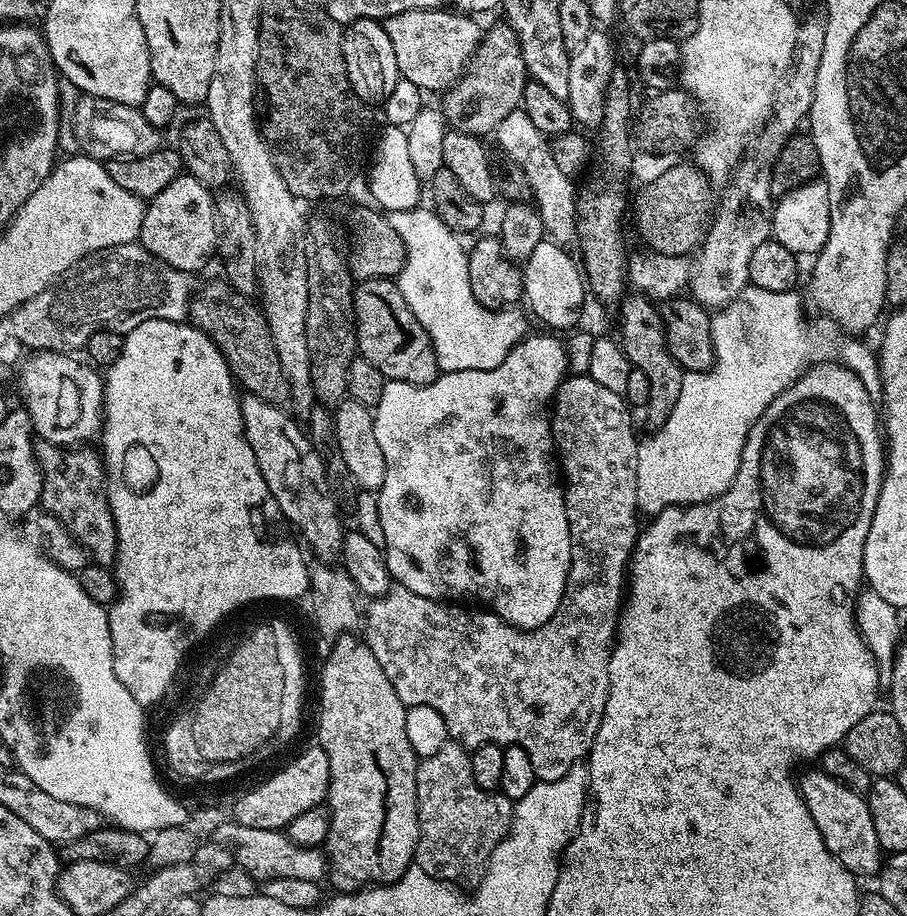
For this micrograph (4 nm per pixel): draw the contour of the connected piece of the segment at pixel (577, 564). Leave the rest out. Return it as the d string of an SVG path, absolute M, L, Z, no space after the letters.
M569 374L558 386L555 396L550 405L550 419L552 421L552 441L556 443L556 455L560 471L562 473L562 483L564 485L564 501L566 502L566 518L570 522L570 542L572 543L572 561L568 571L568 581L566 590L562 594L562 602L558 602L558 610L554 610L552 617L542 626L537 628L516 628L508 624L501 616L487 610L476 610L471 612L468 606L461 606L456 602L441 602L422 598L414 594L414 590L406 590L398 583L393 583L386 594L375 597L372 604L366 608L366 623L363 625L362 632L366 637L366 643L378 658L378 666L386 670L386 678L390 678L390 686L394 686L394 694L407 707L430 706L442 714L442 722L446 722L446 730L449 737L455 743L464 745L471 750L483 744L498 744L507 746L517 744L530 754L530 762L534 762L537 781L557 780L570 770L570 766L581 763L592 751L592 743L598 734L598 726L602 726L602 714L606 710L606 698L608 697L608 687L610 678L610 658L612 657L612 646L616 638L616 629L620 618L622 607L622 597L626 592L626 569L629 567L632 550L636 547L636 471L638 470L638 435L632 429L632 416L628 413L628 404L624 401L625 397L614 390L606 390L606 386L594 382L586 374Z

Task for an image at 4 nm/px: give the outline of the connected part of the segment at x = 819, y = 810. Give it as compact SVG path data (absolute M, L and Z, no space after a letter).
M819 770L799 777L798 787L800 797L810 810L810 818L814 818L814 826L818 826L818 834L822 834L822 842L826 842L826 850L830 850L830 854L834 854L853 876L875 877L882 867L882 849L878 834L874 834L874 818L870 818L867 799Z

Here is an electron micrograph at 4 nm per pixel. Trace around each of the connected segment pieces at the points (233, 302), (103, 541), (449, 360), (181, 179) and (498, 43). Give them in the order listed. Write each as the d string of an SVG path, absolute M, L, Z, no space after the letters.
M217 278L213 284L206 285L201 292L199 289L193 295L188 316L191 323L207 334L214 346L218 346L237 385L245 393L284 406L292 398L288 379L286 374L282 374L282 362L278 362L278 350L274 350L274 338L270 338L264 313L252 303L249 297L236 292L223 279Z
M36 444L36 461L40 463L40 469L44 475L44 485L40 494L40 504L44 511L54 514L66 530L70 530L73 538L87 551L88 559L93 564L105 566L115 565L116 551L118 550L118 534L114 526L112 511L108 505L108 489L104 474L104 462L99 455L91 452L91 447L77 446L74 448L60 448L56 444Z
M417 206L401 212L388 212L390 226L401 235L405 243L405 264L398 275L398 283L402 290L402 298L410 306L414 318L422 322L426 334L436 351L438 366L441 372L457 372L458 370L490 370L514 350L519 340L529 335L529 317L520 310L493 310L484 308L476 301L470 290L470 270L468 269L468 252L460 245L461 237L450 231L446 222L436 216L431 207Z
M176 176L174 182L164 187L162 194L147 201L138 243L154 254L154 258L162 258L162 262L174 266L174 270L189 274L202 271L218 252L216 196L213 189L207 188L193 176Z
M500 24L494 25L489 32L487 29L481 35L480 45L468 61L464 75L443 93L444 118L455 131L487 137L487 132L488 135L495 133L496 127L502 122L502 118L506 118L506 114L521 107L524 87L530 83L530 77L524 65L516 31Z

